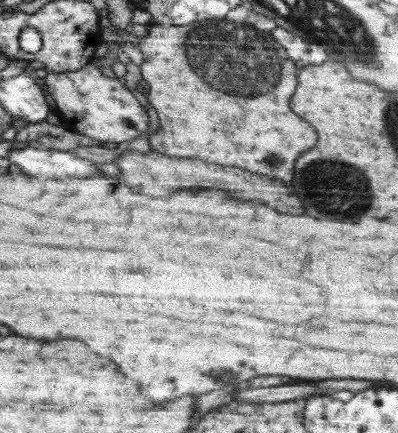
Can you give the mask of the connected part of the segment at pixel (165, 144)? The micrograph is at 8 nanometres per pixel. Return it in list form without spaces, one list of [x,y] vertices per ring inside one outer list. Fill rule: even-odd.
[[[208,18],[204,19],[204,22],[182,26],[150,24],[148,34],[138,38],[138,43],[143,53],[143,63],[139,65],[140,71],[144,81],[150,85],[148,99],[160,117],[158,131],[150,134],[149,137],[151,151],[168,155],[168,157],[202,159],[206,163],[234,165],[234,167],[242,167],[248,171],[256,171],[256,173],[280,179],[286,185],[292,185],[292,171],[294,171],[296,159],[304,151],[316,145],[318,135],[308,121],[300,119],[290,109],[290,97],[298,85],[296,81],[298,67],[288,57],[287,48],[282,47],[271,36],[271,32],[257,30],[247,22]],[[276,63],[278,65],[282,63],[280,83],[274,81],[276,77],[270,75],[268,71],[270,69],[268,65],[276,65]],[[228,93],[258,95],[258,99],[240,99]]]

